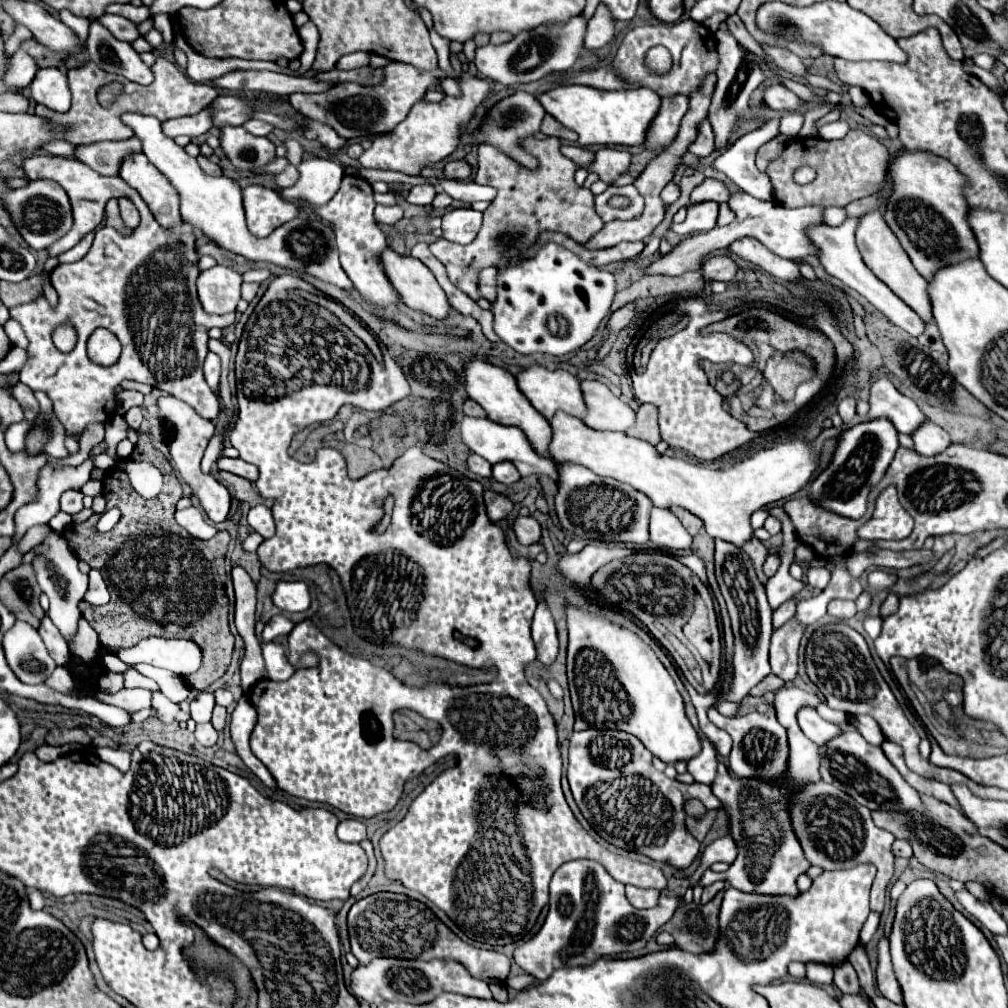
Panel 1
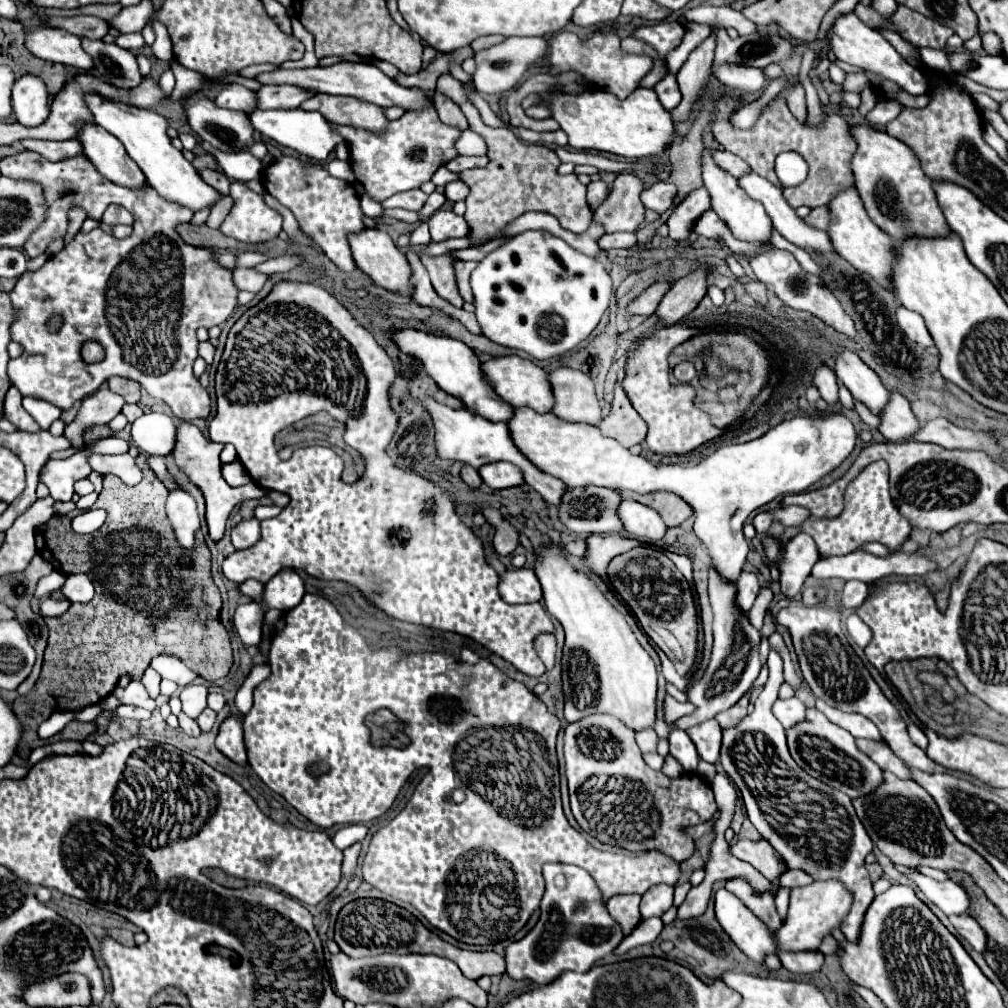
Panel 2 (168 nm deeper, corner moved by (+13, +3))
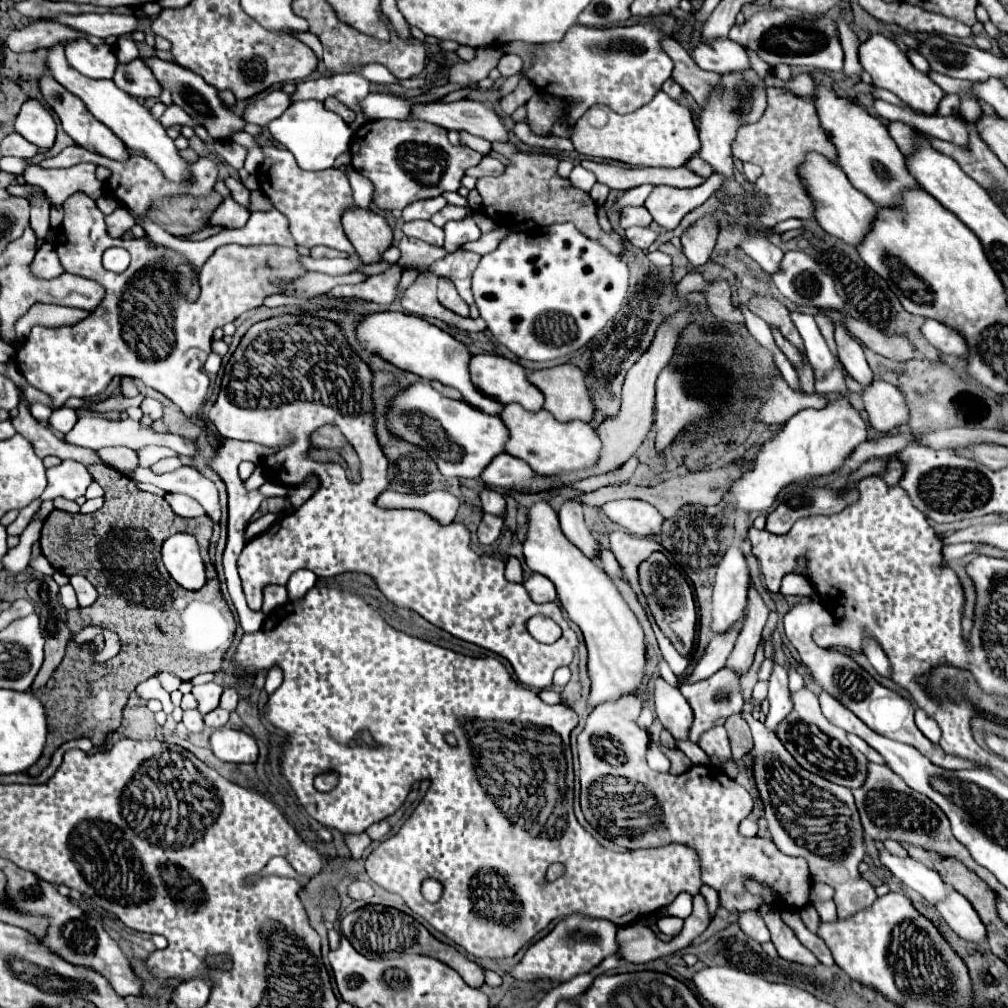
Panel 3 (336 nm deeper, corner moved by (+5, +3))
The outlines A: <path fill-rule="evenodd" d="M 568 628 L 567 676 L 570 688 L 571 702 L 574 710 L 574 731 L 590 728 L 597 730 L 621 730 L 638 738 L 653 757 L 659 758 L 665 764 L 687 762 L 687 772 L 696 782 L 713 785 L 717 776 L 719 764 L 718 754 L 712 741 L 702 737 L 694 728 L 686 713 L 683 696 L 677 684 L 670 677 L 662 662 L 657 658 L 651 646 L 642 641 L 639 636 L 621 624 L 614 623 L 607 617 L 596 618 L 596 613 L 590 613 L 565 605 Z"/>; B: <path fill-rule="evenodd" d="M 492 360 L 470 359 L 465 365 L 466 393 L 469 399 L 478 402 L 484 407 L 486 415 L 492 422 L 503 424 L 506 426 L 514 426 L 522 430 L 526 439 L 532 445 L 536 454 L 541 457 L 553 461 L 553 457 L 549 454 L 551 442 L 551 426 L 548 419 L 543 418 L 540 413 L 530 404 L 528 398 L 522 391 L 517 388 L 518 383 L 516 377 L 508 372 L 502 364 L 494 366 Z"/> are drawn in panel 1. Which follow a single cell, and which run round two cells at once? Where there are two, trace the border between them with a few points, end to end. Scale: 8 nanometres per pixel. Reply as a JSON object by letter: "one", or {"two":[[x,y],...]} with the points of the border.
{"A":{"two":[[703,737],[700,749],[687,762]]},"B":"one"}

